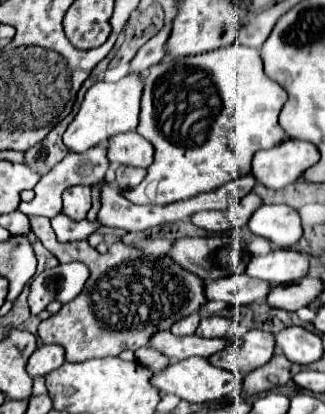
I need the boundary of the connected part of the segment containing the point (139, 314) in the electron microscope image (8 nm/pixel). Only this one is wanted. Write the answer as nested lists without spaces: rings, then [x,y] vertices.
[[[43,217],[31,219],[31,229],[59,263],[81,261],[91,271],[85,291],[71,303],[65,303],[59,313],[41,321],[37,329],[37,336],[45,345],[57,343],[65,349],[65,361],[81,363],[93,357],[115,357],[125,349],[135,351],[147,345],[155,331],[169,329],[175,321],[195,313],[205,303],[203,281],[177,267],[171,259],[145,257],[125,243],[111,245],[105,255],[99,255],[87,241],[59,243],[51,219]]]

